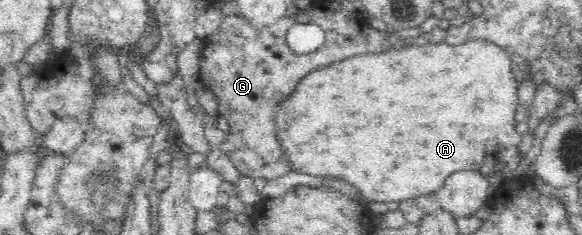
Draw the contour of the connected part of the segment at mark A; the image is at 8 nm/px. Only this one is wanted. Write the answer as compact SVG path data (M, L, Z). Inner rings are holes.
M475 40L453 48L447 44L429 42L423 46L406 46L402 48L392 47L385 52L356 55L337 64L329 64L319 70L306 72L297 82L291 94L276 104L273 110L273 125L275 125L276 143L282 150L286 159L286 166L291 172L307 174L323 180L343 180L351 184L359 192L364 202L398 202L415 200L418 196L435 193L441 188L441 180L449 176L449 172L455 172L457 168L477 168L483 174L504 174L507 166L515 164L515 160L521 154L522 135L516 132L515 114L519 106L517 88L514 86L514 78L510 74L509 56L500 47L485 41Z

